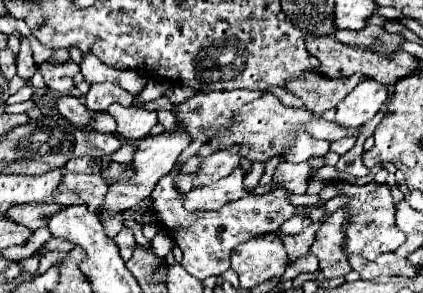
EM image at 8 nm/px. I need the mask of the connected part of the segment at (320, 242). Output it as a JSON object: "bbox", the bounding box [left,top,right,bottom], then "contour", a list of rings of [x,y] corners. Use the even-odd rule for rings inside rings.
{"bbox":[310,207,352,277],"contour":[[[340,207],[332,213],[316,233],[316,239],[310,247],[310,253],[318,257],[320,269],[326,277],[340,277],[352,271],[346,251],[342,251],[344,235],[340,235],[346,227],[346,207]]]}

